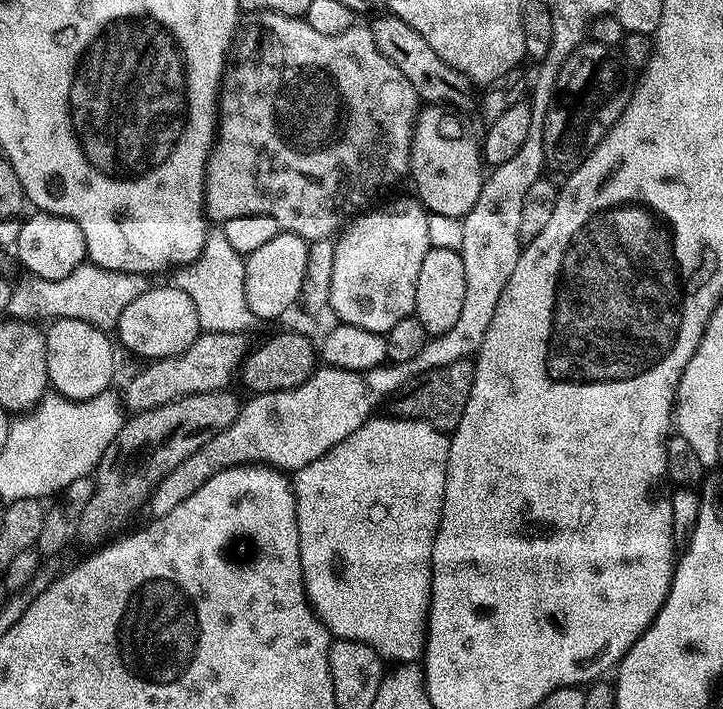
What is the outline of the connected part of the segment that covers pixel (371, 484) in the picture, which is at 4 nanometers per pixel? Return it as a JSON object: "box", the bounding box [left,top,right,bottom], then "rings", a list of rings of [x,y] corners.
{"box":[295,416,448,664],"rings":[[[389,416],[366,421],[350,434],[350,438],[338,442],[338,446],[322,454],[322,458],[295,472],[296,513],[304,585],[313,608],[320,610],[324,607],[332,612],[326,616],[328,631],[338,634],[342,640],[368,644],[385,662],[410,664],[423,657],[424,637],[428,635],[432,551],[446,494],[448,454],[440,450],[429,460],[418,461],[411,472],[400,445],[404,435],[408,428],[413,428],[435,437],[436,427],[427,420],[413,420],[409,424],[403,418]]]}

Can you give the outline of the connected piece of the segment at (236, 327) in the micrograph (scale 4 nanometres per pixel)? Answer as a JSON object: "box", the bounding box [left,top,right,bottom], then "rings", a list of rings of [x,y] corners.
{"box":[175,229,259,333],"rings":[[[223,229],[209,231],[203,253],[198,260],[177,271],[175,287],[185,290],[194,302],[198,313],[201,331],[214,333],[245,333],[252,326],[258,326],[259,320],[249,310],[245,294],[245,257],[240,256],[234,246],[226,239]]]}

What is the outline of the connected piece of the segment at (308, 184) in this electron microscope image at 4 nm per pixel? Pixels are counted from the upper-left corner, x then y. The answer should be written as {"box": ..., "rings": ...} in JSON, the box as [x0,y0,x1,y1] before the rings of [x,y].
{"box":[204,12,422,241],"rings":[[[257,12],[251,17],[252,20],[248,25],[245,23],[239,29],[238,39],[234,44],[234,51],[230,56],[230,63],[227,65],[224,73],[223,81],[220,85],[220,99],[218,101],[218,139],[213,147],[212,155],[208,157],[208,169],[206,170],[206,178],[204,179],[204,210],[212,222],[223,222],[230,218],[242,218],[242,214],[266,214],[270,218],[274,218],[278,222],[280,229],[286,232],[293,232],[296,236],[300,236],[306,241],[326,240],[335,237],[353,218],[360,215],[361,212],[371,209],[377,203],[376,200],[383,192],[388,192],[400,179],[407,177],[410,172],[412,162],[412,132],[416,129],[416,119],[422,107],[422,101],[418,93],[415,92],[414,86],[406,80],[404,74],[394,63],[388,61],[381,52],[378,46],[375,45],[372,37],[372,29],[368,26],[357,26],[346,30],[346,34],[318,34],[318,30],[313,30],[303,18],[299,16],[287,16],[286,14],[274,14],[273,12]]]}

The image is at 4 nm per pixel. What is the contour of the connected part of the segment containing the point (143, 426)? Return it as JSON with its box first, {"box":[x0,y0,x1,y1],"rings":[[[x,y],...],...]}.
{"box":[79,390,241,532],"rings":[[[221,390],[184,396],[154,410],[129,415],[94,469],[94,498],[79,513],[79,527],[83,531],[85,528],[88,532],[100,532],[119,516],[130,515],[139,504],[141,507],[158,482],[178,462],[190,458],[198,446],[206,446],[214,434],[222,434],[238,418],[241,407],[241,397],[236,397],[232,390]]]}

